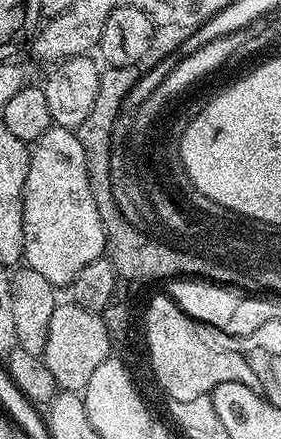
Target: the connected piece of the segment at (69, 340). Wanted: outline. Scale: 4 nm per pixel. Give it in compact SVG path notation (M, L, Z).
M62 301L51 312L51 324L47 327L47 344L40 357L44 359L48 371L55 378L61 390L84 391L87 380L95 373L95 368L111 356L111 343L107 324L103 324L100 313L78 306L75 301Z

